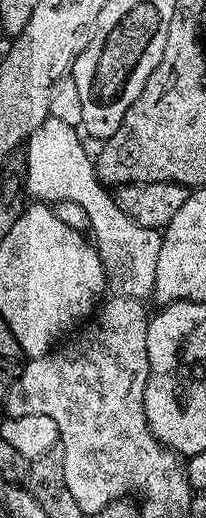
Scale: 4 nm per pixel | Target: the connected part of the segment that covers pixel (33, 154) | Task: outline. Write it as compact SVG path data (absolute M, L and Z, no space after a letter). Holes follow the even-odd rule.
M69 75L53 83L49 111L51 116L30 134L25 143L26 176L23 182L26 194L41 203L65 200L81 206L89 218L93 244L110 282L119 287L118 292L122 296L148 298L155 288L162 234L158 230L141 227L129 219L129 215L119 208L114 194L106 189L96 175L91 153L81 145L82 136L77 128L83 123L81 95L77 92L77 83ZM69 125L75 125L75 128Z

